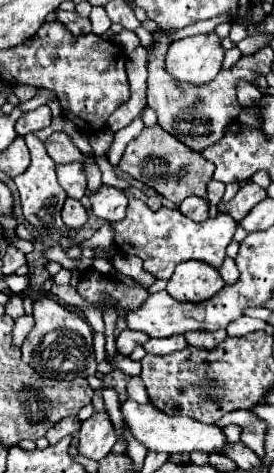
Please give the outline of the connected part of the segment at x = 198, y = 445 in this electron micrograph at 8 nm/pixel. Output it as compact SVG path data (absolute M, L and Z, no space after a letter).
M125 399L125 403L121 405L121 411L123 411L123 419L125 419L129 431L133 433L133 437L137 437L149 451L165 451L169 455L191 453L191 451L221 453L221 449L229 443L219 427L207 425L207 423L201 423L201 421L195 421L189 417L171 417L171 415L155 409L151 403L139 405L133 399Z

